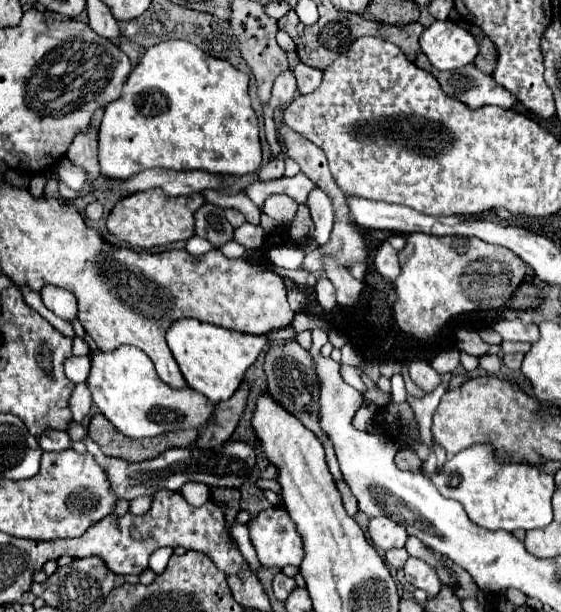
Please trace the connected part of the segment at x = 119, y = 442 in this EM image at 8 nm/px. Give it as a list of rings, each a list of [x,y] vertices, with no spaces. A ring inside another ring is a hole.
[[[93,415],[89,423],[89,437],[101,447],[101,451],[109,457],[119,457],[125,461],[147,461],[155,459],[155,455],[161,455],[167,449],[189,447],[197,435],[197,429],[187,429],[151,439],[131,439],[119,433],[105,415]]]

